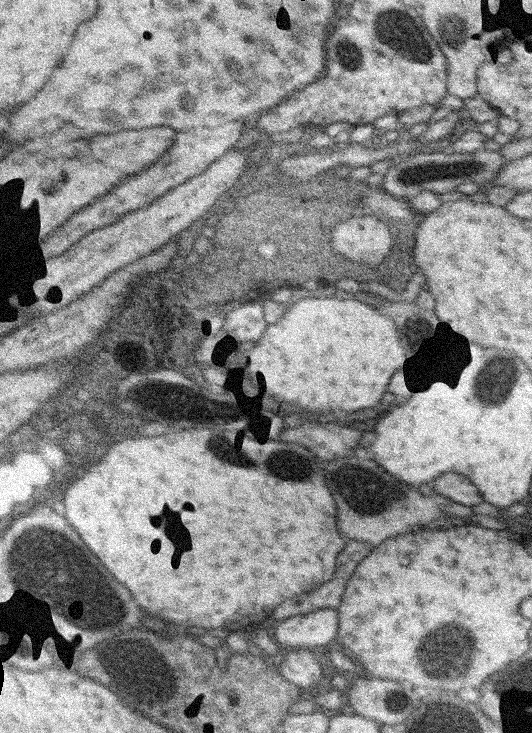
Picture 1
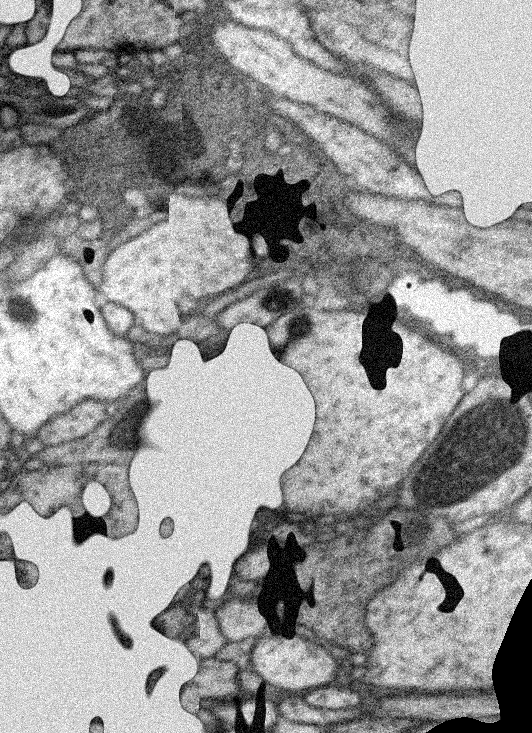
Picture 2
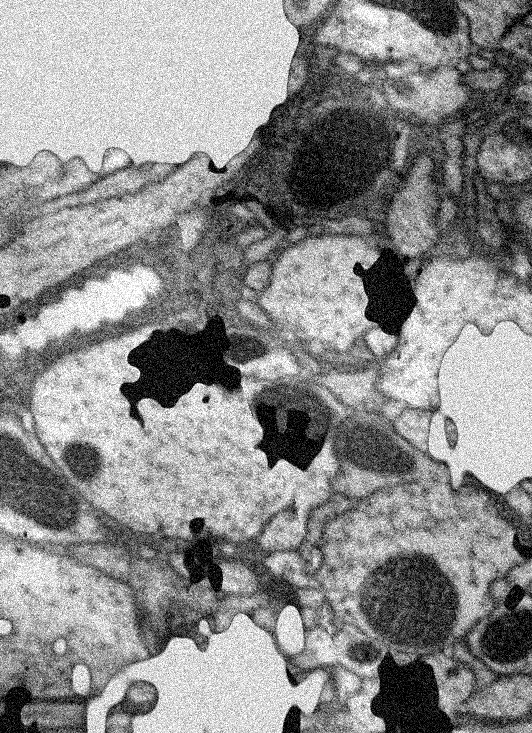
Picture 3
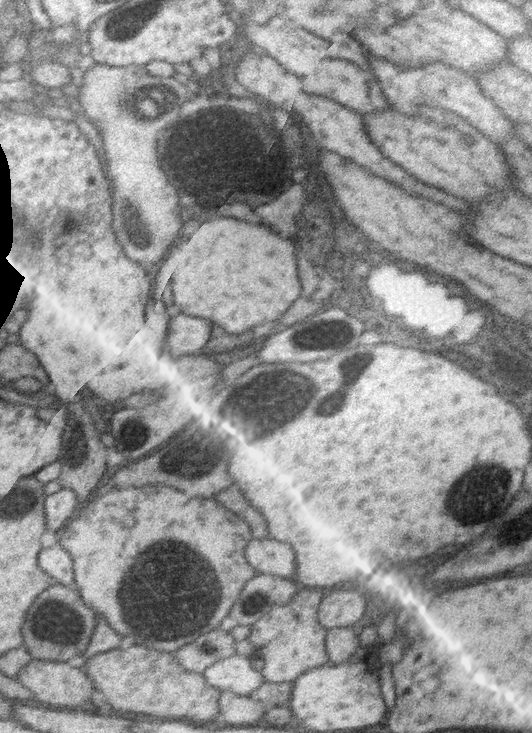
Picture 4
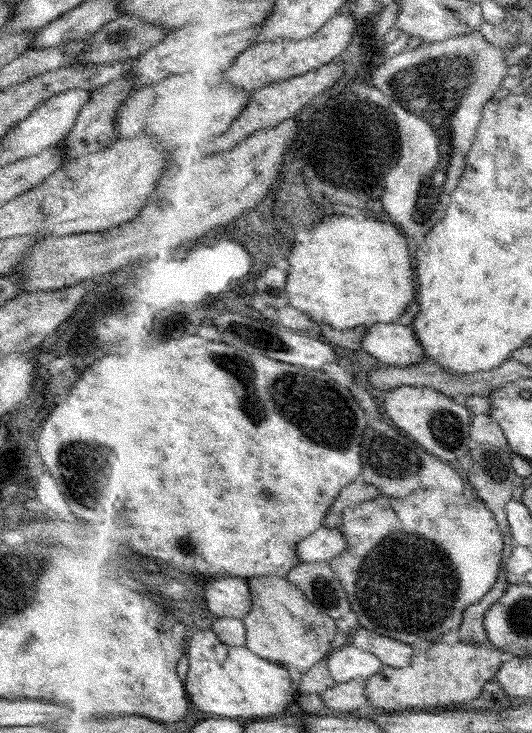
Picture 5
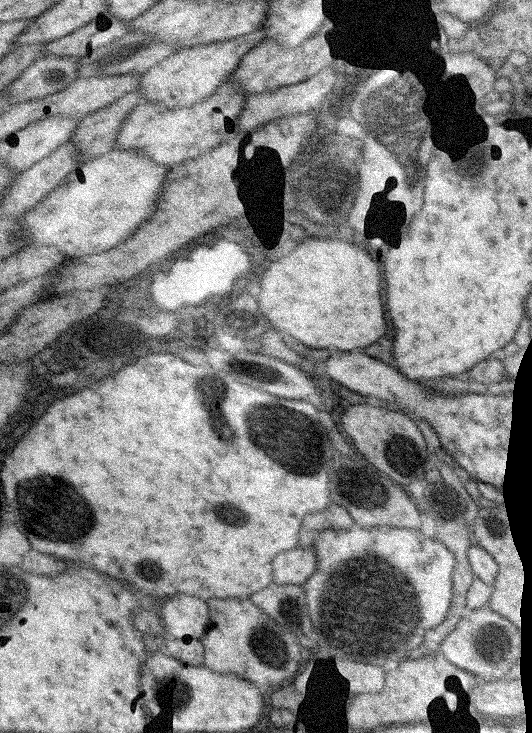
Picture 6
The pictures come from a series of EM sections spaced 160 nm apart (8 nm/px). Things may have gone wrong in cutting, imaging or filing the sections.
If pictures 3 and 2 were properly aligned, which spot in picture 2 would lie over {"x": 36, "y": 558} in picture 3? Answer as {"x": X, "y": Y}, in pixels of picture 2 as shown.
{"x": 458, "y": 536}

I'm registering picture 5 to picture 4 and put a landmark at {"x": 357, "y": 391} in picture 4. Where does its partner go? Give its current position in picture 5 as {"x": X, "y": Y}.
{"x": 212, "y": 390}

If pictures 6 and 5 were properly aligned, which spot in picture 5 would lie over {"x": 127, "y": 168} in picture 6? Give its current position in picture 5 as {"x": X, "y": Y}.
{"x": 168, "y": 133}

